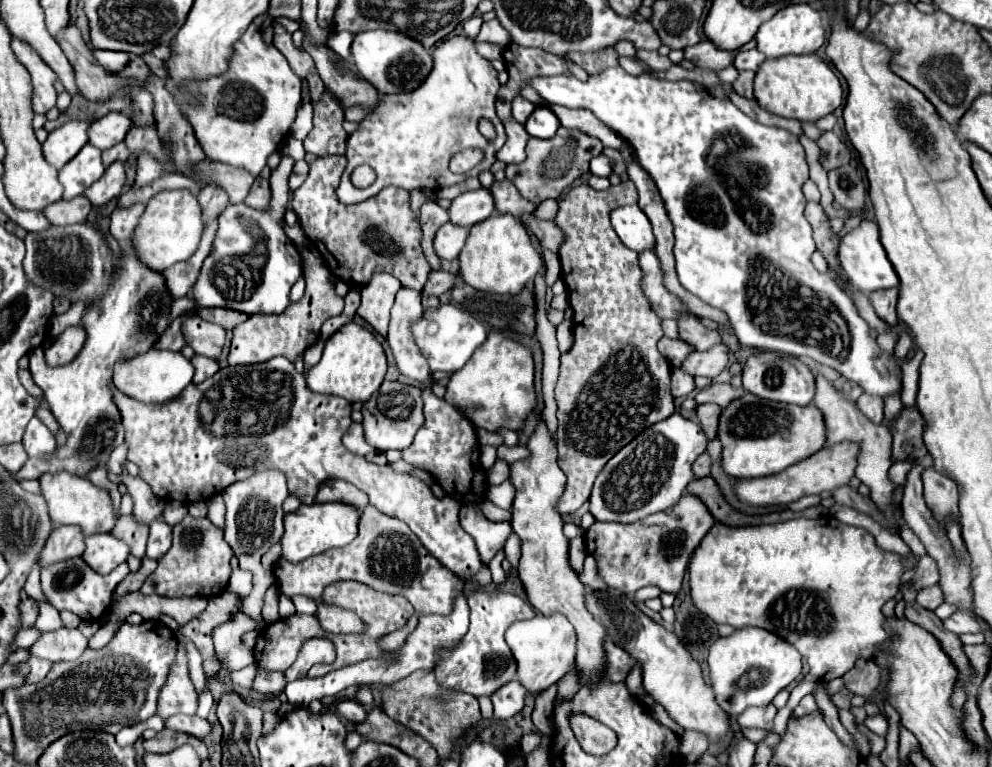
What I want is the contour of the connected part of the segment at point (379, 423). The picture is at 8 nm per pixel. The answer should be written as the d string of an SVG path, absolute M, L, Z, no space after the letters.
M384 381L384 385L378 389L376 395L370 397L370 401L364 403L362 415L364 415L364 435L366 441L376 449L376 451L388 451L388 449L406 449L416 431L424 423L422 415L422 399L420 399L420 389L404 383L394 383L394 381Z

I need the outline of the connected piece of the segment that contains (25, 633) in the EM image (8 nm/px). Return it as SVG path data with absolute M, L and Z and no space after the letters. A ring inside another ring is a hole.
M32 627L32 629L22 629L22 631L14 637L14 641L12 641L12 645L10 645L10 651L14 653L14 651L18 651L18 649L28 649L38 637L40 637L40 631L36 631L34 627Z

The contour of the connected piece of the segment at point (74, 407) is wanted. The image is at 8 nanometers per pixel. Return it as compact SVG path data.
M124 245L122 257L114 265L114 275L106 293L94 299L82 317L86 329L86 343L74 361L58 367L50 367L44 361L44 351L38 347L30 353L30 373L36 385L44 391L44 399L54 413L56 421L66 433L66 445L56 449L50 461L32 461L14 475L18 481L38 479L44 473L70 471L74 475L86 475L96 465L108 461L114 447L124 443L122 415L114 405L114 395L110 389L114 363L126 361L140 353L146 353L168 329L168 317L174 297L166 287L162 273L146 267L132 245Z

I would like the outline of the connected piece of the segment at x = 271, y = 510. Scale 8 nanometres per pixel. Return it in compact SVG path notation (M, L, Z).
M266 469L262 473L254 473L254 477L248 477L246 481L236 481L234 485L228 485L228 489L222 491L224 503L226 503L226 529L224 529L224 539L232 547L234 555L240 561L240 569L248 569L254 573L254 589L248 597L242 601L242 611L260 621L260 611L262 611L262 599L266 589L274 583L274 577L264 571L260 557L280 541L284 533L284 511L282 503L288 497L288 487L286 487L286 477L278 473L276 469Z

